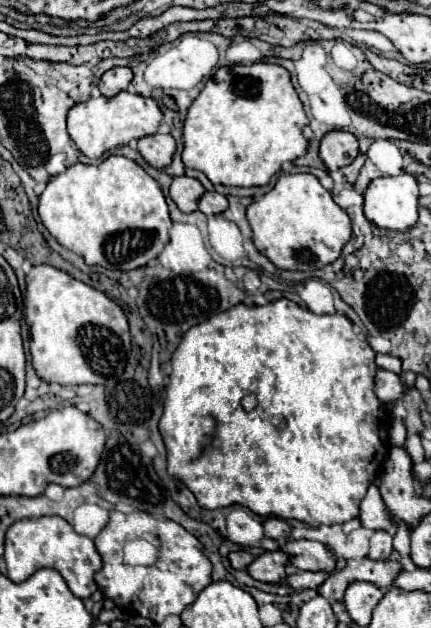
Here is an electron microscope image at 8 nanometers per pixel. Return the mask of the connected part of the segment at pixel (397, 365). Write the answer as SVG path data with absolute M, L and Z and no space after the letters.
M379 353L377 355L377 359L375 359L375 363L377 363L377 367L379 369L387 369L387 371L393 371L393 373L403 373L401 371L401 361L397 359L397 357L393 357L393 355L383 355L383 353Z

